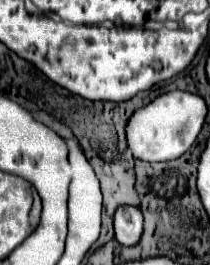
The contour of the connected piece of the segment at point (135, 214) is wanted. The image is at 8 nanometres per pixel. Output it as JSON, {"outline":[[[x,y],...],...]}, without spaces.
{"outline":[[[120,205],[114,213],[116,241],[122,245],[136,245],[142,235],[142,213],[138,207]]]}

